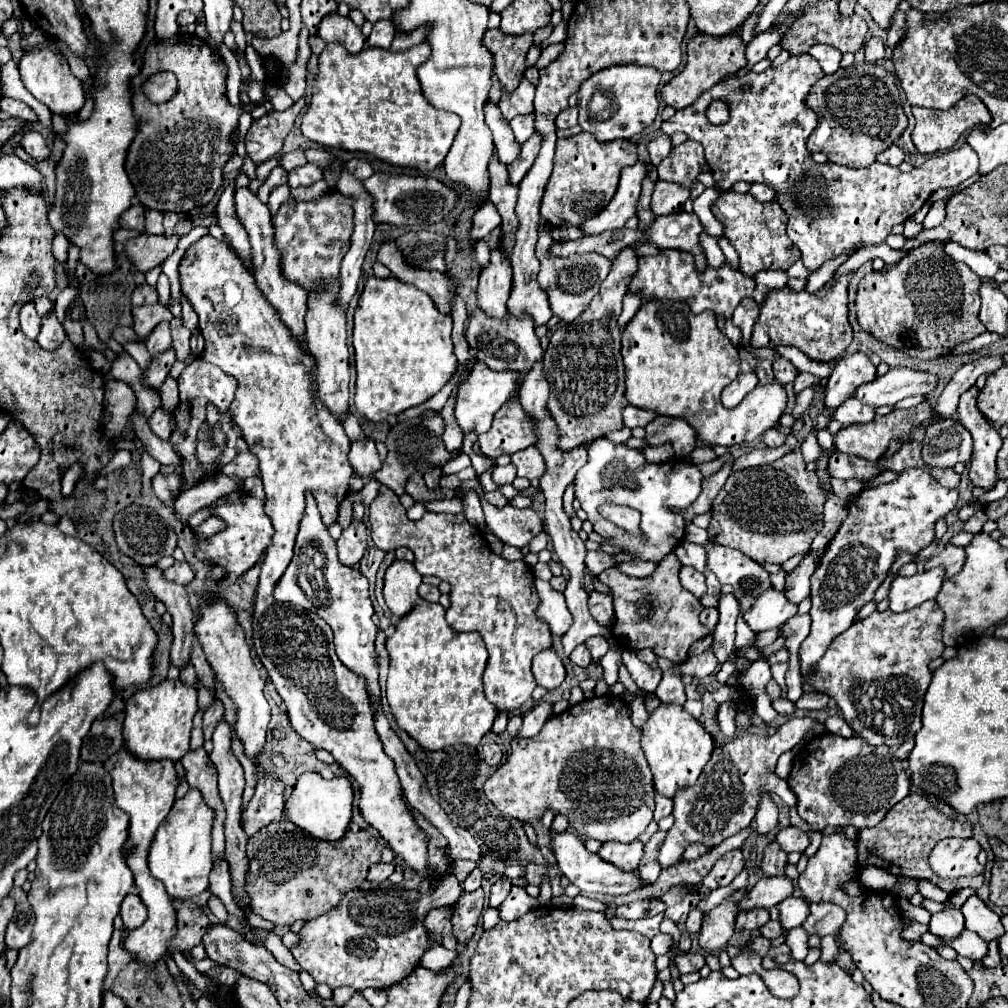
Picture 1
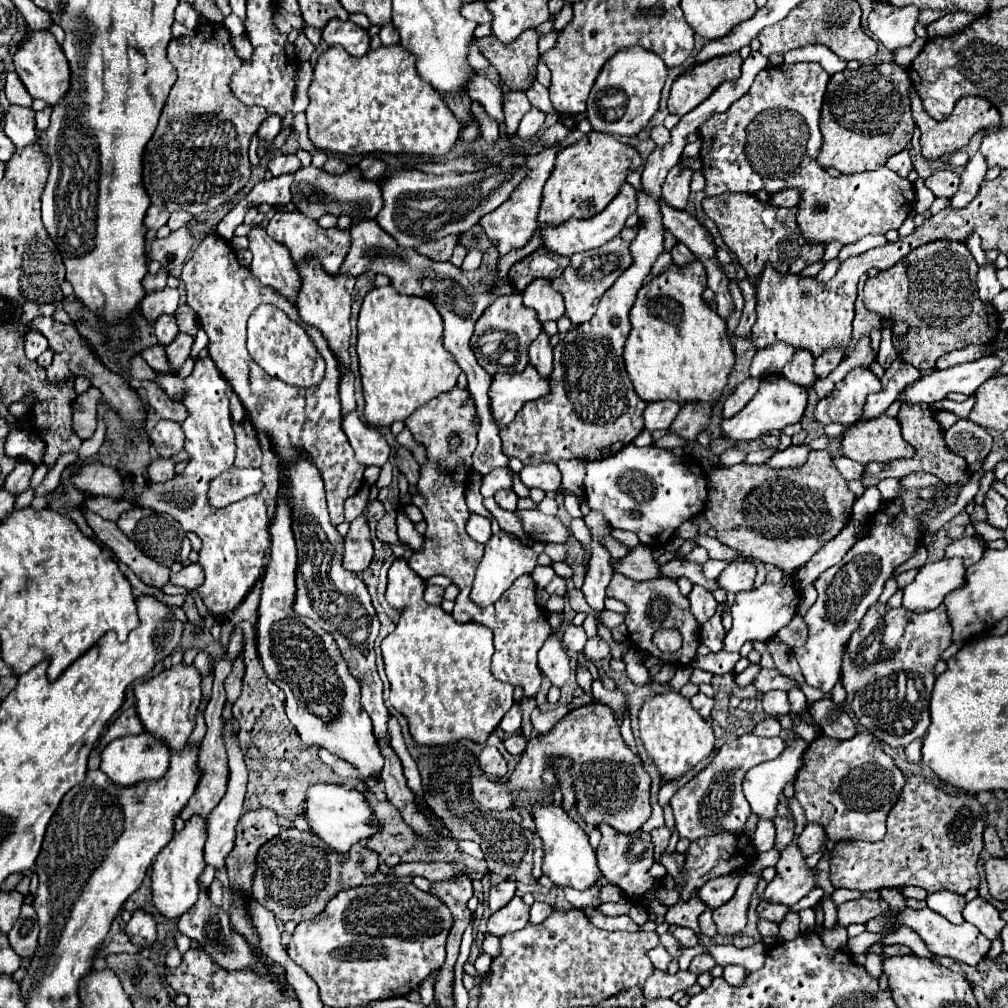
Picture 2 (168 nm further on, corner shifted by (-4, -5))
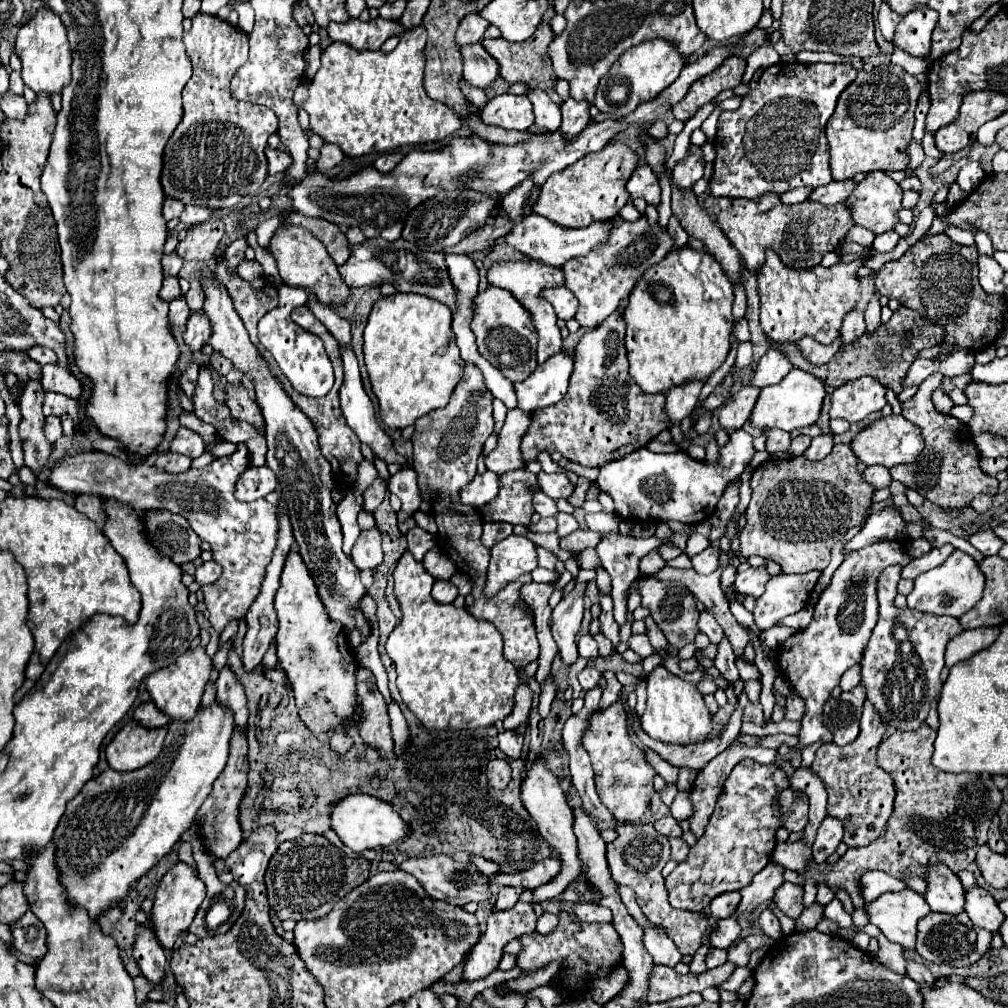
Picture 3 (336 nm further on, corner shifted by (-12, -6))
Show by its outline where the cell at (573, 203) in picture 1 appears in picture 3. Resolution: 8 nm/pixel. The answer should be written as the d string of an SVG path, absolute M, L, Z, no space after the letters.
M609 142L601 152L579 158L573 166L553 172L551 178L541 186L541 196L533 204L533 212L557 222L567 228L583 228L593 220L609 220L629 202L625 188L633 170L637 168L639 156L623 142Z

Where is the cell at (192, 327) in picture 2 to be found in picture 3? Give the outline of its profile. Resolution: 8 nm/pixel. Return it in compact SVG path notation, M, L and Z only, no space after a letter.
M189 280L189 282L191 282L191 288L183 298L185 298L187 306L191 308L191 312L199 312L199 310L203 310L205 294L203 294L203 288L201 288L201 284L197 280Z

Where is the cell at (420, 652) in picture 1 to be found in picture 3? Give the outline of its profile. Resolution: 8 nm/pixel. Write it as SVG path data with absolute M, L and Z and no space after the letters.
M405 552L393 572L395 576L395 596L401 604L401 612L403 612L403 620L395 626L395 630L389 634L389 640L387 640L387 654L389 658L393 660L395 668L397 668L397 688L399 688L399 694L401 694L401 700L407 704L407 708L419 718L419 722L429 730L429 732L435 732L435 730L463 730L463 728L487 728L487 726L493 726L495 722L499 720L505 720L513 708L515 708L515 690L519 688L521 684L521 678L519 678L519 672L517 668L511 664L511 662L503 662L503 640L501 640L501 634L497 632L497 628L493 624L489 624L487 620L477 620L473 616L467 614L465 608L455 608L453 604L439 604L431 598L431 586L433 586L433 576L423 568L421 562L417 562L413 558L411 552Z

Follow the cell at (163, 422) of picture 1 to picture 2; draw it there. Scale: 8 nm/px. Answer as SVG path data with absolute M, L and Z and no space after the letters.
M159 421L151 429L151 445L161 457L173 457L175 453L183 451L185 435L181 425L175 421Z

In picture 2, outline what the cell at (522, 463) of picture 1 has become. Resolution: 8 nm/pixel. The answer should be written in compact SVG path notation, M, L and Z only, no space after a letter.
M541 463L541 465L529 465L521 469L521 481L533 489L543 489L547 491L557 491L561 485L561 473L555 463Z

